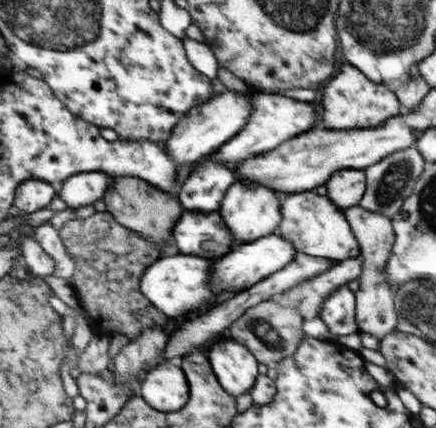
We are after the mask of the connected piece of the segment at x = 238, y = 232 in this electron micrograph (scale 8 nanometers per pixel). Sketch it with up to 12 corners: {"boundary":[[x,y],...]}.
{"boundary":[[235,182],[219,214],[237,242],[277,232],[281,192]]}

